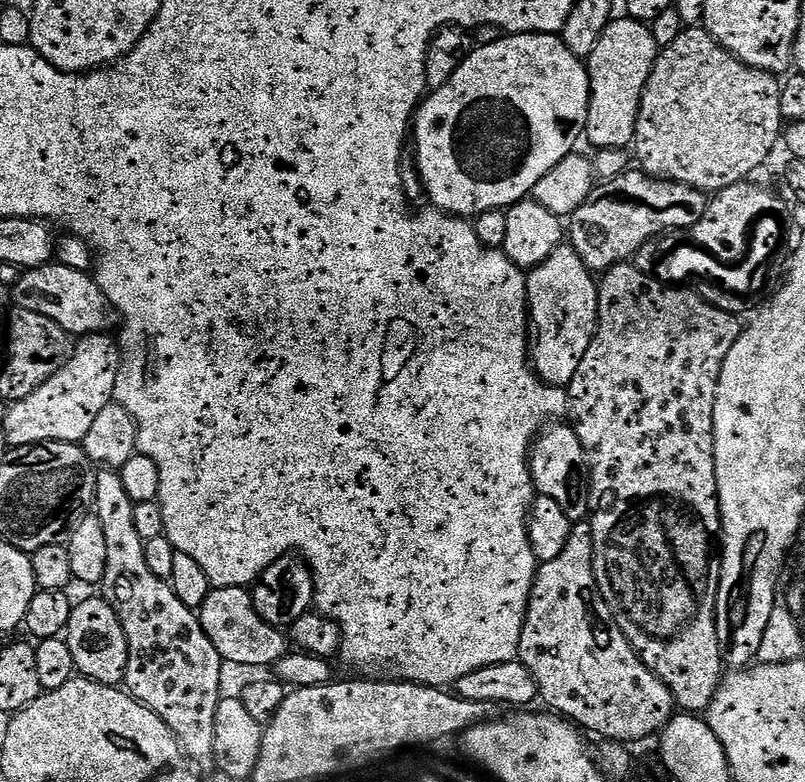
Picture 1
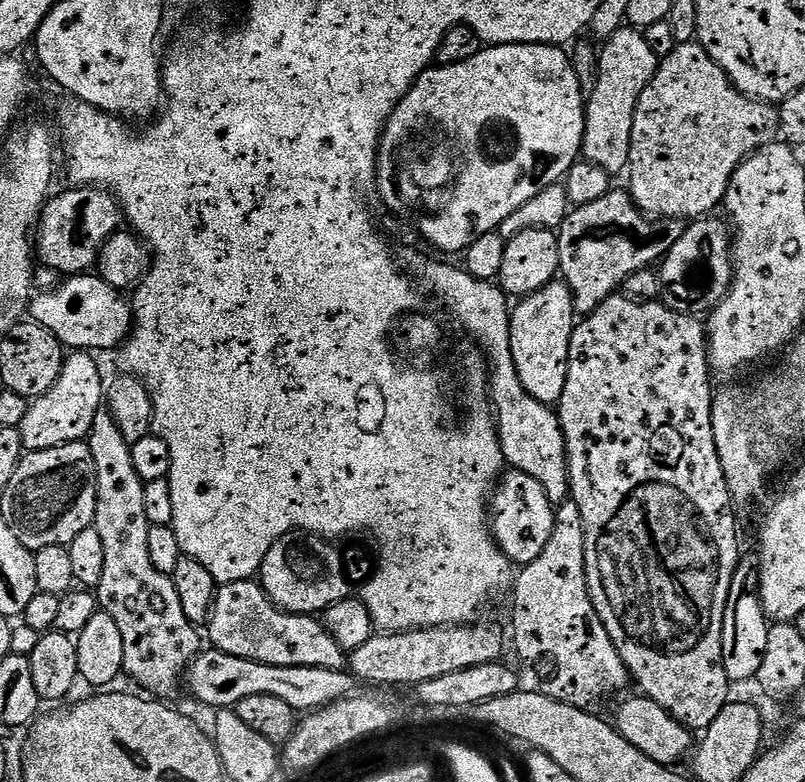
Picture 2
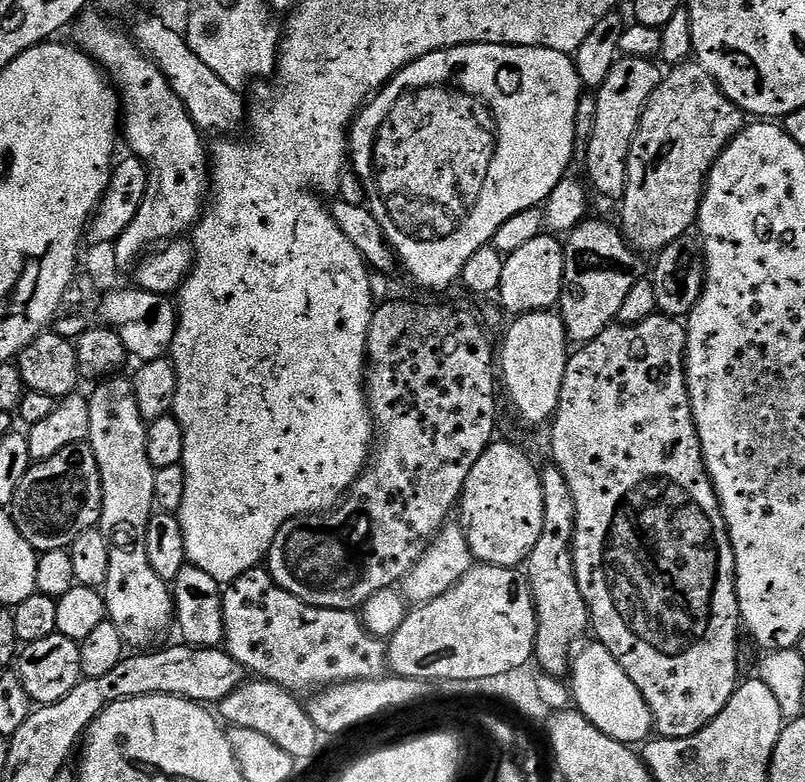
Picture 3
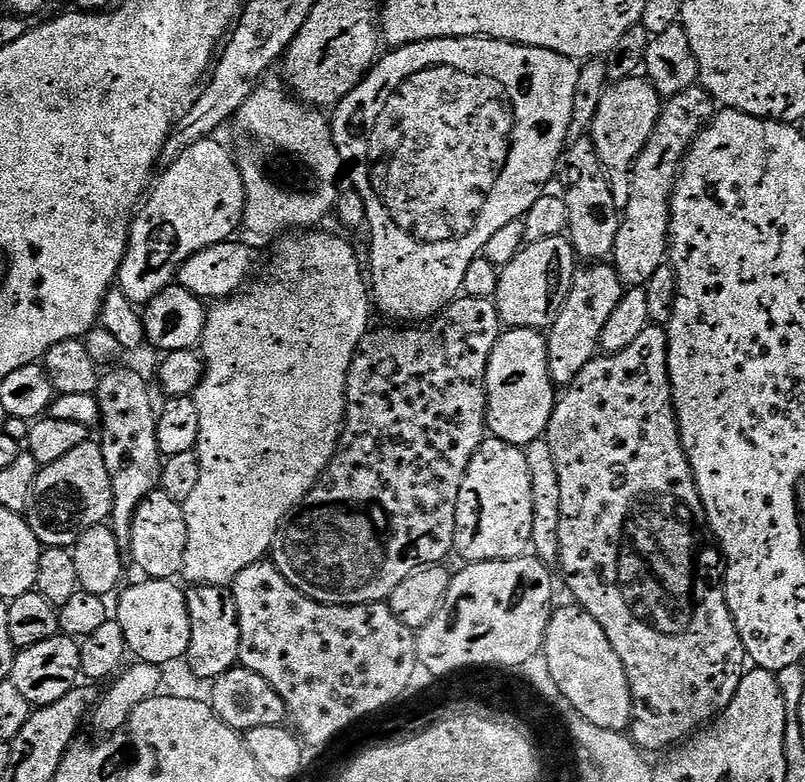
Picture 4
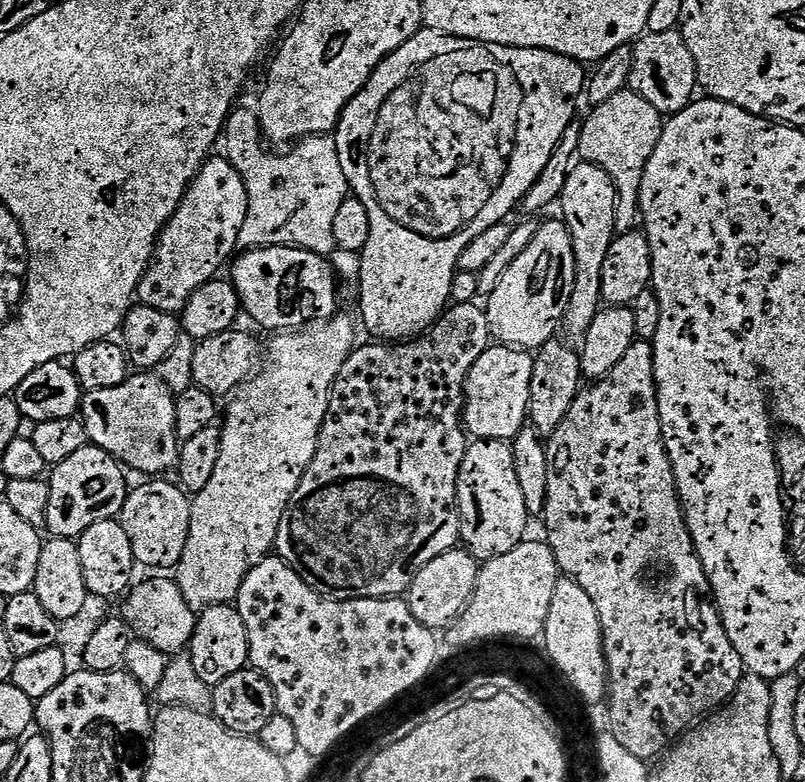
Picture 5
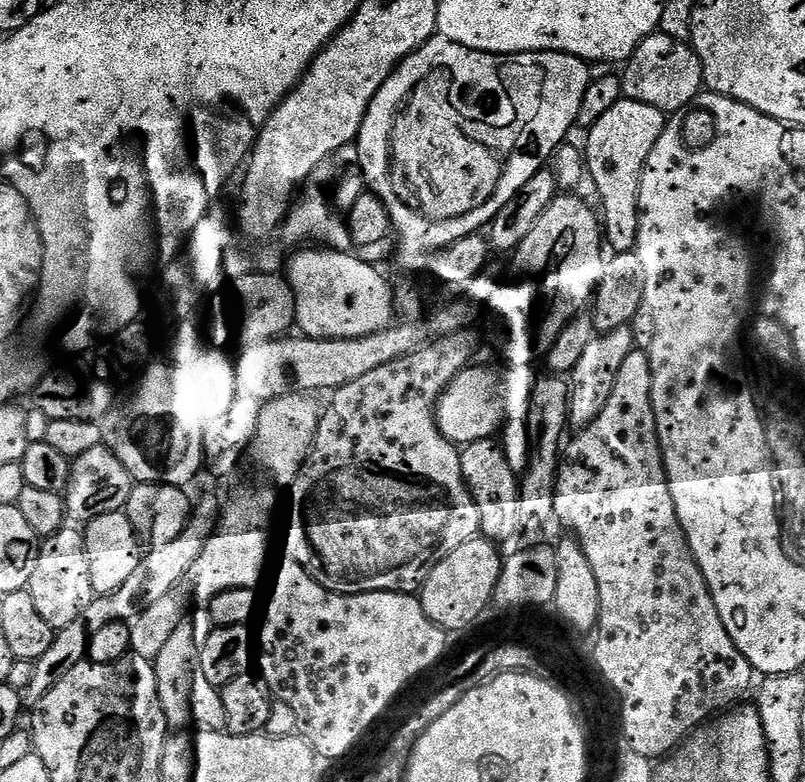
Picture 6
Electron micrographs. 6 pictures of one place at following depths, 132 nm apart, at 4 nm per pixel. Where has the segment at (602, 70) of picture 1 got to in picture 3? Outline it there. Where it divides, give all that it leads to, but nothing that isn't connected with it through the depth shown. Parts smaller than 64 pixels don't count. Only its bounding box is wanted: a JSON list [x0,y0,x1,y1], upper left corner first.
[586,56,662,201]

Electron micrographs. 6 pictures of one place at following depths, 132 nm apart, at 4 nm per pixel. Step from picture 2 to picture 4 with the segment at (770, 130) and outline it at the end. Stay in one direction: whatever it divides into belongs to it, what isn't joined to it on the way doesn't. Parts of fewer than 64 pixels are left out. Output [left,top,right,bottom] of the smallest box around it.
[610,86,718,286]

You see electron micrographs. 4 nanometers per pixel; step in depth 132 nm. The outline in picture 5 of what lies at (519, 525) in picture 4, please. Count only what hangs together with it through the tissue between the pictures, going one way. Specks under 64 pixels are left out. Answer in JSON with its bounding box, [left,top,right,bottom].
[456,440,530,562]

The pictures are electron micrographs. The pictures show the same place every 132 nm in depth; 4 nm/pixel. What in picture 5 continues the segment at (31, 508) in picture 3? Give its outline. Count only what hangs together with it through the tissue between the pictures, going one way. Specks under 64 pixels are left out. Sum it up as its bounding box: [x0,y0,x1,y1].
[46,442,130,538]

